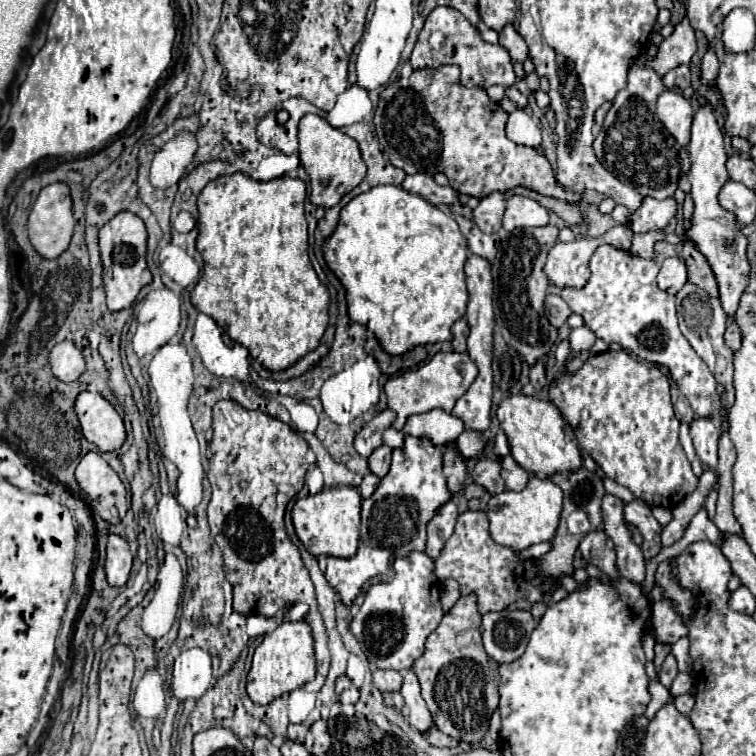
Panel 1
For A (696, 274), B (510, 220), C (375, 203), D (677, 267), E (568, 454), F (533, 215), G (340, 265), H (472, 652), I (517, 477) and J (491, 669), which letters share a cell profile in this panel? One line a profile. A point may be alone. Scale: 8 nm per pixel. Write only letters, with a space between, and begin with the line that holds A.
A
B F
C G
D
E
H J
I

